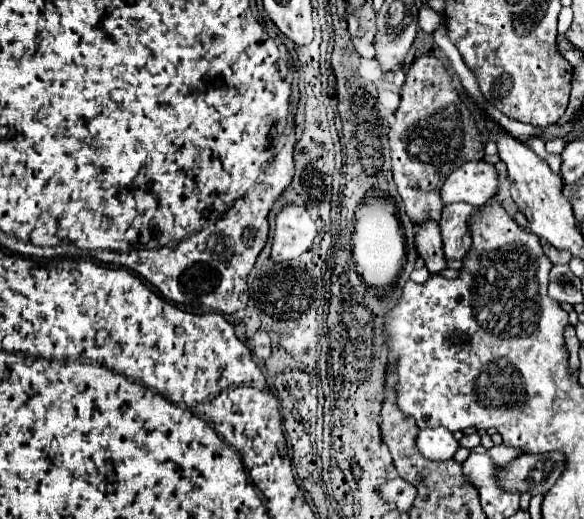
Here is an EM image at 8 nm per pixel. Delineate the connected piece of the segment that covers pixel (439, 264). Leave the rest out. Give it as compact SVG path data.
M427 221L419 225L417 235L415 235L415 247L417 247L419 257L425 261L427 269L431 271L431 275L447 269L447 259L443 255L443 241L441 241L437 223Z

